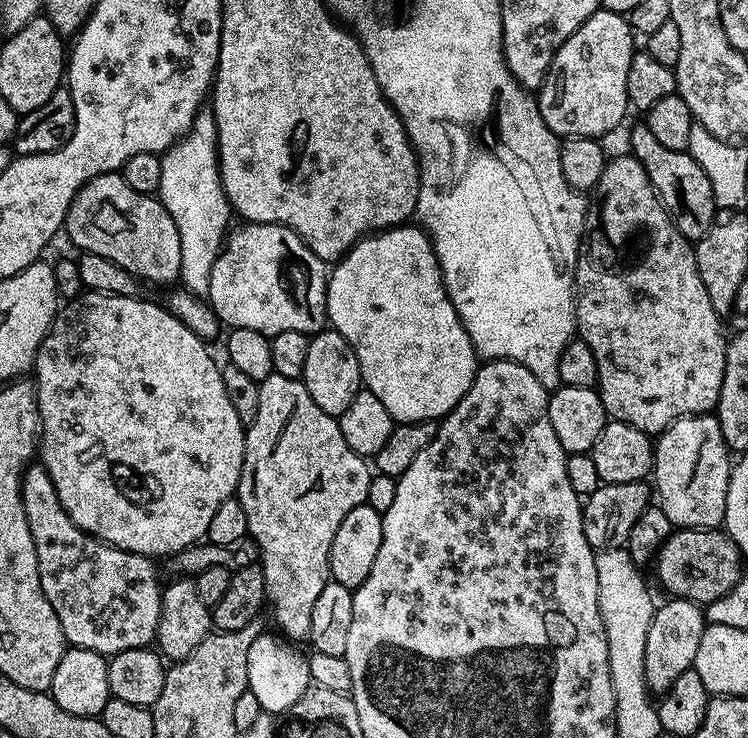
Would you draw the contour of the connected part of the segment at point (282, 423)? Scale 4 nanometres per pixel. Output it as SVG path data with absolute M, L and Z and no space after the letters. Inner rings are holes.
M273 372L259 381L259 386L258 418L247 425L244 433L244 461L235 495L242 510L246 510L248 536L260 549L258 563L266 578L267 603L281 628L277 629L289 641L308 642L312 639L310 622L314 619L314 602L318 602L318 594L330 583L328 567L334 534L338 534L342 518L346 518L354 506L367 501L373 473L369 461L346 446L339 419L326 414L326 410L310 398L303 379L282 378L282 374Z

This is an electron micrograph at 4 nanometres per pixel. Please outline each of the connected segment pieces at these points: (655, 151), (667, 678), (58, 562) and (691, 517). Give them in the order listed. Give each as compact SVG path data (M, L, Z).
M644 122L632 128L630 152L638 162L642 162L654 190L660 195L660 200L664 203L668 213L672 215L672 220L681 234L689 242L701 240L716 223L718 215L714 202L714 190L710 188L710 178L706 178L706 170L702 170L702 166L694 162L689 152L679 152L662 146L662 142L658 142L658 138L650 134L647 123Z
M668 598L668 601L657 607L652 616L650 630L646 634L646 658L644 659L644 677L649 693L663 694L678 682L686 670L696 663L698 642L702 642L702 634L706 627L706 612L693 600Z
M33 462L24 470L20 480L22 506L26 510L26 522L30 525L30 538L34 538L34 554L38 554L38 578L46 602L54 606L58 622L62 622L62 634L71 647L94 650L99 656L111 658L122 650L149 647L156 639L162 602L162 583L156 577L156 568L149 557L116 548L106 541L83 532L66 514L54 490L54 482L43 463Z
M711 413L684 416L673 422L670 427L659 433L653 447L654 496L658 507L664 511L666 518L677 529L711 528L719 529L726 514L726 490L732 477L732 454L722 438L721 424Z

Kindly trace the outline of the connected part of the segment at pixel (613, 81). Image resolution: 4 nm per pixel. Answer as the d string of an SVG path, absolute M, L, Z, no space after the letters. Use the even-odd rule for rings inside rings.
M603 10L590 14L590 18L586 18L586 22L582 22L582 26L578 26L578 30L574 30L574 34L566 38L566 42L552 59L548 77L544 79L538 92L542 118L557 138L566 136L604 138L607 132L614 131L623 122L624 115L630 112L626 74L630 74L630 62L634 51L632 39L634 39L634 33L627 19L619 16L617 12Z

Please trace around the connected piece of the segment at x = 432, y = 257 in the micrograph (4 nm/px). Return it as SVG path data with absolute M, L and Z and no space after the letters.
M419 226L386 228L382 232L371 233L359 240L353 248L348 249L341 260L335 261L328 278L328 324L338 334L342 334L342 338L346 338L346 342L350 342L354 354L358 358L363 387L367 391L373 392L382 402L382 406L386 406L386 410L390 410L396 424L418 424L421 420L439 421L452 412L454 406L458 406L458 402L462 402L462 398L470 390L476 377L478 367L476 347L473 346L472 339L464 329L464 323L460 321L455 306L450 302L448 291L444 285L444 275L440 269L440 260L436 256L432 240L428 233Z

